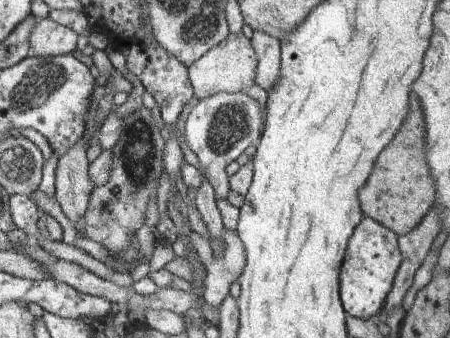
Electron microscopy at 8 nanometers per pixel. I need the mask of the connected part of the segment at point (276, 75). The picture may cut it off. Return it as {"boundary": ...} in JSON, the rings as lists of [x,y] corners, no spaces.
{"boundary":[[[260,30],[254,31],[251,42],[258,60],[254,84],[270,92],[280,80],[281,42]]]}

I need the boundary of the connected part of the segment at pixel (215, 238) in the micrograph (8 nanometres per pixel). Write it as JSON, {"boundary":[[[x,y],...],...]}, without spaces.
{"boundary":[[[204,177],[202,184],[200,184],[194,204],[206,224],[209,233],[209,240],[206,246],[208,256],[211,260],[216,260],[224,252],[224,246],[222,246],[224,244],[222,242],[222,238],[224,238],[222,236],[223,221],[216,206],[215,191],[210,182],[206,180],[206,177]]]}

